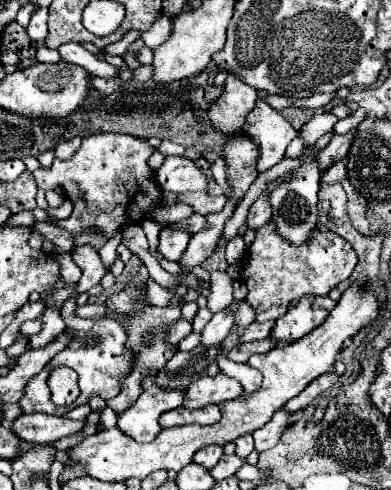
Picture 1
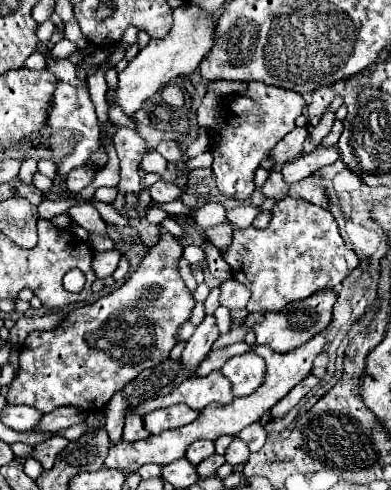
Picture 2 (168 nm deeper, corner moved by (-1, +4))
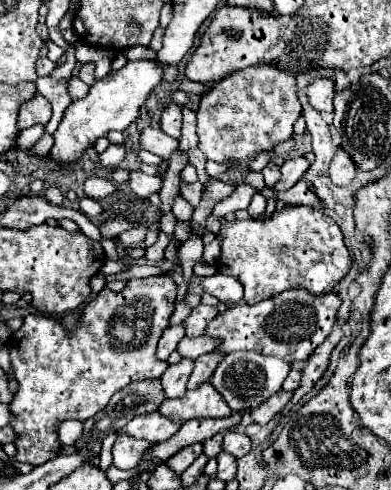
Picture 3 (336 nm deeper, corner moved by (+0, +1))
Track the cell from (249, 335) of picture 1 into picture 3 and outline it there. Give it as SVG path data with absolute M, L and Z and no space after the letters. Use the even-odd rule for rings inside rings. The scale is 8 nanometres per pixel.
M201 336L201 338L183 338L183 340L179 342L179 346L177 346L177 352L179 352L181 356L185 356L185 358L195 360L195 358L207 354L207 352L213 352L219 344L221 344L221 340L211 338L211 336Z

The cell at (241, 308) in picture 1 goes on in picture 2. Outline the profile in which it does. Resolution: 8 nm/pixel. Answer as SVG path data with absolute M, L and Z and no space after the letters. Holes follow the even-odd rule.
M228 279L220 285L220 305L228 307L228 309L244 309L248 299L250 299L250 291L238 283L236 279Z

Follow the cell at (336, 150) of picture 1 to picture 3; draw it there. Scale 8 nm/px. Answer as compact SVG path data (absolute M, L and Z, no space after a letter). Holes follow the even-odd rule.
M295 156L285 160L285 164L281 166L281 180L273 190L289 190L307 172L307 168L309 168L309 162L305 156Z

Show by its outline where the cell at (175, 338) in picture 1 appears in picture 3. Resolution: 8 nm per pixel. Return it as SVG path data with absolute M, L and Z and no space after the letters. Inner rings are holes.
M151 276L143 280L129 280L123 292L111 292L109 288L103 288L97 298L87 302L81 310L77 328L73 332L65 330L59 318L47 316L47 314L29 314L23 320L23 326L9 338L9 354L11 354L11 366L15 368L15 378L19 382L19 390L9 404L13 408L15 420L11 422L13 428L17 428L17 454L15 460L29 462L33 466L43 464L57 456L59 440L57 440L57 424L61 420L87 420L101 412L111 396L135 380L145 378L161 378L161 374L167 370L167 362L159 362L155 356L157 342L163 334L163 330L169 326L169 318L175 310L177 300L177 284L171 276Z

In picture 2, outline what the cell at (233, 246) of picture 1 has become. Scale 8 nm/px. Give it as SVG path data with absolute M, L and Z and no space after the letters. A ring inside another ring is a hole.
M240 205L236 209L230 209L226 211L226 217L238 225L238 227L250 227L254 217L260 213L260 207L258 205Z

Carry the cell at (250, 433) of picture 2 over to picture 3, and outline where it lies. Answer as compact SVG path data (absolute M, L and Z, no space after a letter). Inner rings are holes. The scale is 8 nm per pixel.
M227 432L223 440L223 450L241 458L251 450L251 438L241 432Z

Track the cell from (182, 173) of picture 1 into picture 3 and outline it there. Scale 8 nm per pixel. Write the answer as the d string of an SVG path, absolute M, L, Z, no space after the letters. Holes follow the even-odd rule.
M145 128L141 132L141 146L157 156L161 156L163 160L169 160L169 156L179 148L179 142L171 136L167 136L163 130L157 128Z

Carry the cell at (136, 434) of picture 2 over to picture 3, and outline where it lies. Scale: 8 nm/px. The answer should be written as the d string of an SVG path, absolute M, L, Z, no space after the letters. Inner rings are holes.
M119 434L113 446L113 466L121 470L131 470L141 462L141 454L149 450L149 442L133 438L129 434Z

